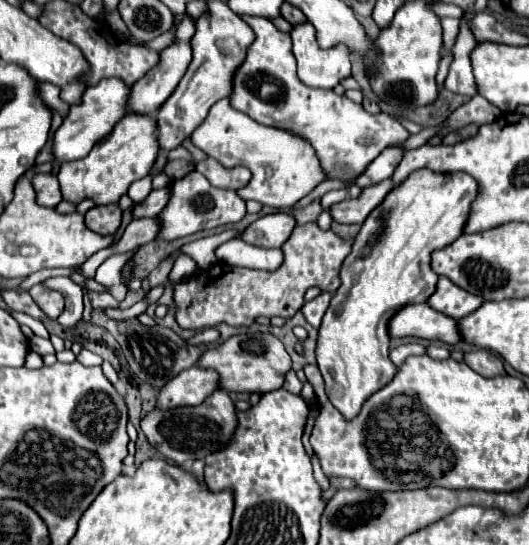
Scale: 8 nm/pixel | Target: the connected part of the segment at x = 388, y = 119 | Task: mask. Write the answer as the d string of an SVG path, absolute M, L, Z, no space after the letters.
M243 19L251 25L257 39L255 45L251 45L251 49L247 51L247 61L235 73L231 103L235 105L235 109L243 111L257 123L279 127L311 143L327 179L339 179L345 183L345 187L351 187L353 181L385 147L403 143L409 137L409 133L391 115L371 115L361 105L337 95L335 91L315 89L301 83L295 71L291 35L279 31L269 19Z

